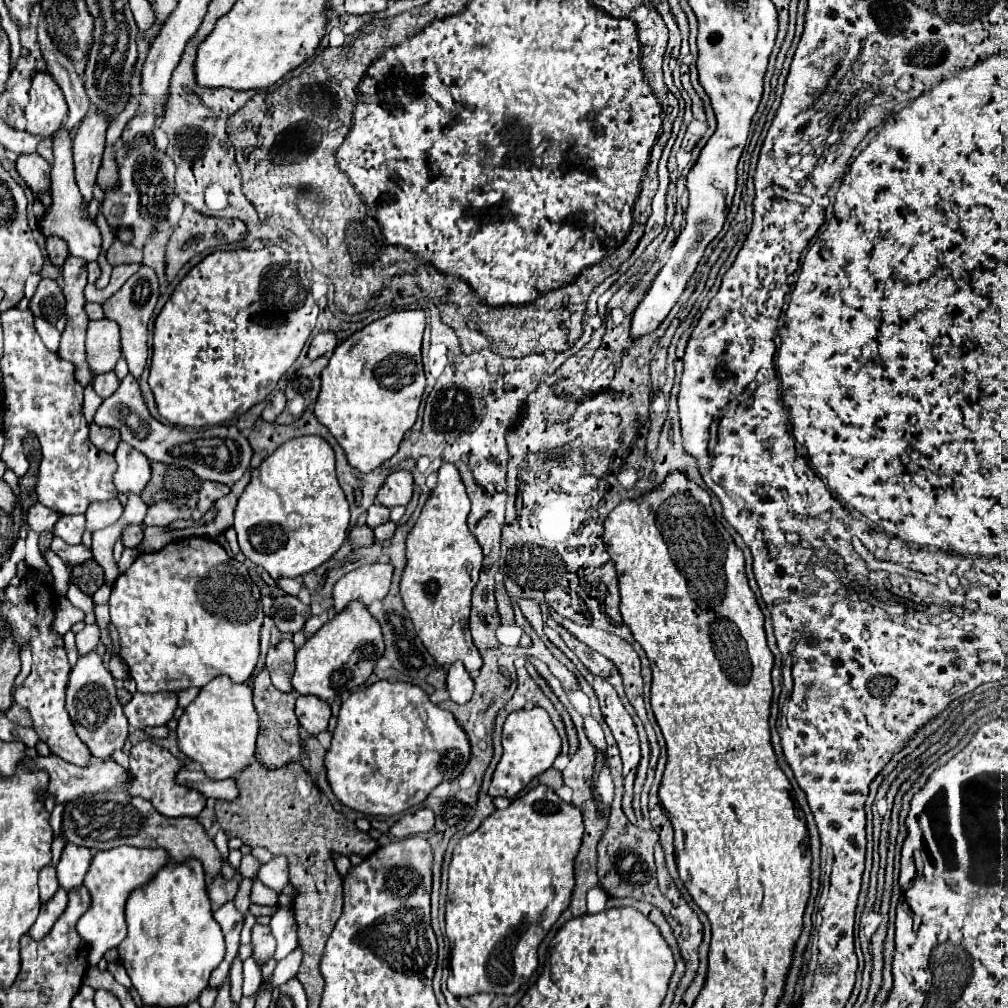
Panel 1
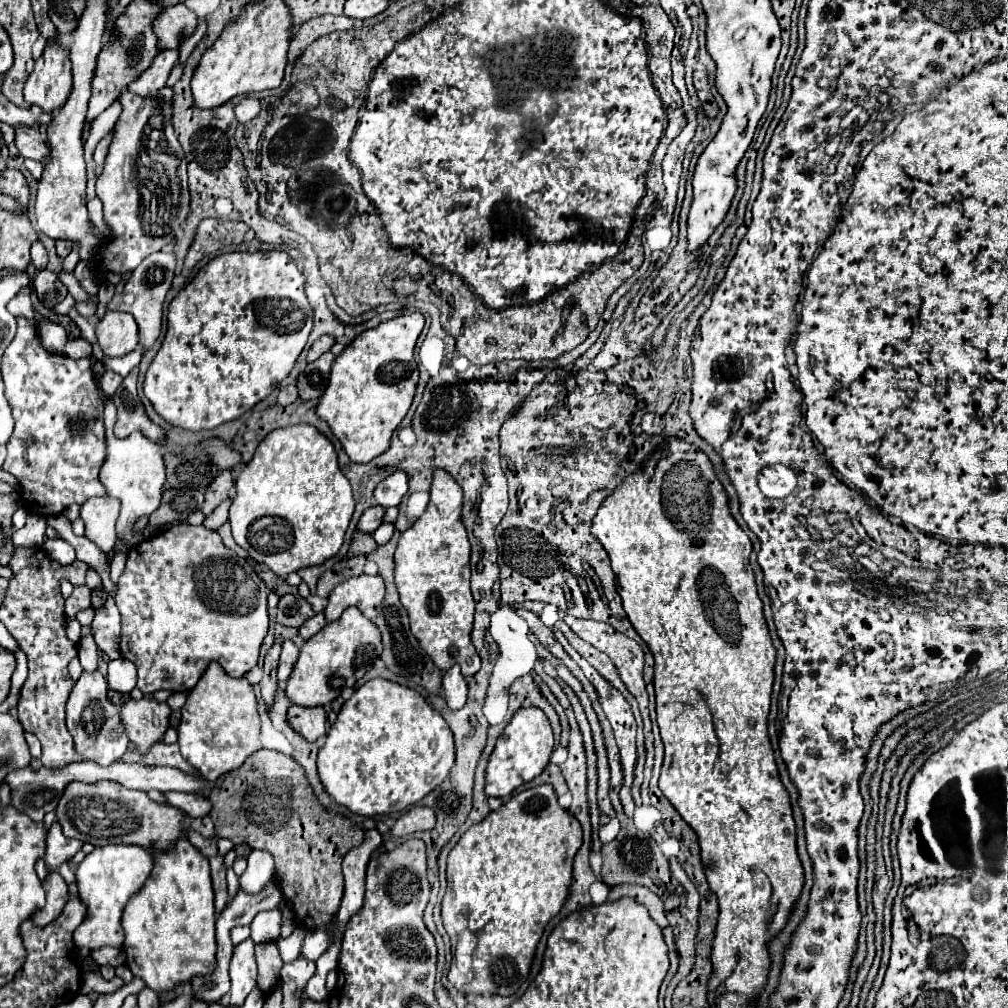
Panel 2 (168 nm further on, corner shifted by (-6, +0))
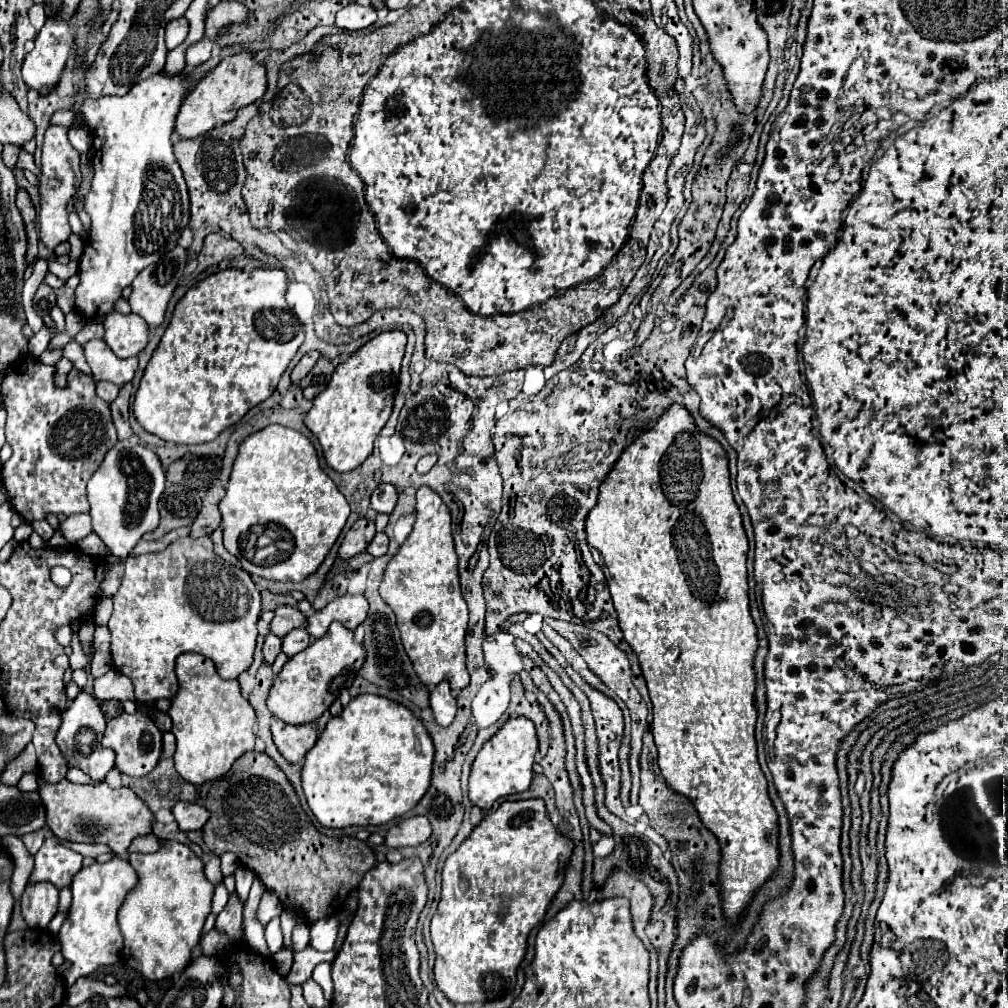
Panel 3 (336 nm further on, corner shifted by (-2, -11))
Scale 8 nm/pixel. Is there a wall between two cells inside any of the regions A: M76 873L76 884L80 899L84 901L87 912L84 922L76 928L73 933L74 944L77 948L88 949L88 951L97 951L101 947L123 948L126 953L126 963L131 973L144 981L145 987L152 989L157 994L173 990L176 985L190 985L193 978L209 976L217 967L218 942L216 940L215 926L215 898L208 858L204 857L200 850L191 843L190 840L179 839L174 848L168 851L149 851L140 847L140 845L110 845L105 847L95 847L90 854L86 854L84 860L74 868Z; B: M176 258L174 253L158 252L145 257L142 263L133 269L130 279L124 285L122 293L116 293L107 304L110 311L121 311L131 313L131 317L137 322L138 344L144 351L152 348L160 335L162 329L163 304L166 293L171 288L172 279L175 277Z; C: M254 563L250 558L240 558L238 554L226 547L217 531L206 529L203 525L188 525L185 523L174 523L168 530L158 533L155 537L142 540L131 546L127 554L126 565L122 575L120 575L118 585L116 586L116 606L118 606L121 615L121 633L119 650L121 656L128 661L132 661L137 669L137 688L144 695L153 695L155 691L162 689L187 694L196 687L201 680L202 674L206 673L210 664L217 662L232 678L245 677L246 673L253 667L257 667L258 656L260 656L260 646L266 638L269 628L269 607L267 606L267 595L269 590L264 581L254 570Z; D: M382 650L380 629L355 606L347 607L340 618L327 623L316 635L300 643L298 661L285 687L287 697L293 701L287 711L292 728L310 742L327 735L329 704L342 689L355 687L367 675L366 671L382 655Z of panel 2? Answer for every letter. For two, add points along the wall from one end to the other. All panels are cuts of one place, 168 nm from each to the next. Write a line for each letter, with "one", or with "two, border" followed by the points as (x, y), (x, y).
A: two, border (153, 852), (153, 866), (147, 878), (123, 906), (123, 947)
B: one
C: one
D: two, border (293, 704), (297, 703), (304, 706), (323, 705), (326, 708)

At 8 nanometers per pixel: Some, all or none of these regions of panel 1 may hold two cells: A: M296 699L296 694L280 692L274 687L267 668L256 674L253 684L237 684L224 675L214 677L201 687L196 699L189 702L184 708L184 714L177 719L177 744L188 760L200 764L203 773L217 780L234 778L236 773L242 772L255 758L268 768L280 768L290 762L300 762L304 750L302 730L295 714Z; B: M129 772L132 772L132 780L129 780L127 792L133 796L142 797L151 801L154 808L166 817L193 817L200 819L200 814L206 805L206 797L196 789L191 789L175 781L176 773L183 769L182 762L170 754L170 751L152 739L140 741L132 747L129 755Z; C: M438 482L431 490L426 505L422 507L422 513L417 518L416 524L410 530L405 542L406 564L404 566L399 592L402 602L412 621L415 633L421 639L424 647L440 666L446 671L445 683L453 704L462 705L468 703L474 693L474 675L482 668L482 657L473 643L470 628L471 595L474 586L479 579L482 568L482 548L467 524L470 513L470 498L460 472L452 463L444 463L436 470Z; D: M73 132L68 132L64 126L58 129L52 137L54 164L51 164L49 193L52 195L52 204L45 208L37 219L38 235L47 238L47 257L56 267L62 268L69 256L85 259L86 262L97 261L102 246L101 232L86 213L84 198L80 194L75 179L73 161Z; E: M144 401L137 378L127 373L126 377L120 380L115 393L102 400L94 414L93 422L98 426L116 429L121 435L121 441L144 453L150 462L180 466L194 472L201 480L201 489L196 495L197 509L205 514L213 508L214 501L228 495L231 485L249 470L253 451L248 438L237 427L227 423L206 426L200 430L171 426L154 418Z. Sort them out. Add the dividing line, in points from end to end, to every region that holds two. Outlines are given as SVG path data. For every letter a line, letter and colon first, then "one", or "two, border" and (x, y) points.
A: two, border (251, 684), (252, 704), (259, 724), (255, 740), (255, 757)
B: one
C: two, border (445, 667), (459, 660), (463, 667), (473, 675)
D: two, border (47, 238), (49, 236), (58, 236), (66, 245), (69, 255)
E: two, border (201, 482), (203, 480), (211, 480), (230, 486)

